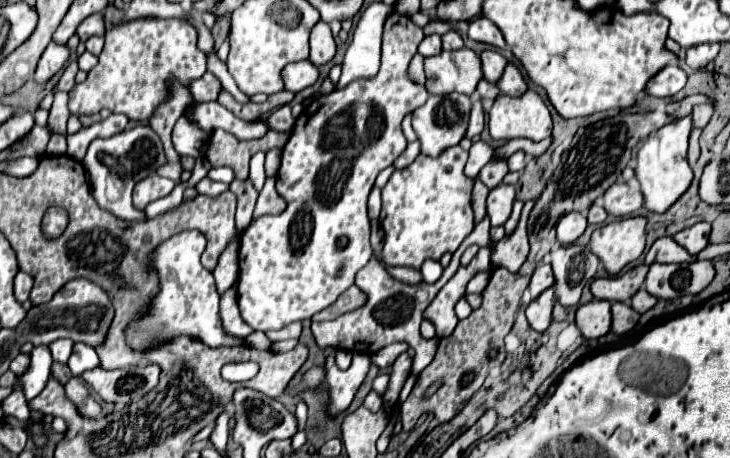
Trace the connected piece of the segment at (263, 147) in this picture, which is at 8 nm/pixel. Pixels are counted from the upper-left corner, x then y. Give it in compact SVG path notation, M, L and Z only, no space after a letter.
M215 130L211 138L211 150L207 158L213 166L229 166L235 170L235 178L249 176L249 160L255 152L267 152L275 146L282 148L288 141L289 133L277 132L266 135L259 140L237 140L225 130Z

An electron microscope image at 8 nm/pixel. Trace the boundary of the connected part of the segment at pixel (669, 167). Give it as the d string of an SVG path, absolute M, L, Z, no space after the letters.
M691 116L679 118L675 124L667 124L655 136L649 136L637 152L637 180L645 196L645 206L657 214L665 214L691 186L693 172L687 164L687 144L693 128Z

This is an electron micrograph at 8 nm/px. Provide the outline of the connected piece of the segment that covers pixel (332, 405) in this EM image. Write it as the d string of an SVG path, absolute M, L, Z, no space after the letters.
M326 348L325 367L329 370L327 374L327 384L329 384L329 414L337 416L339 412L347 410L349 404L353 402L355 392L363 384L369 368L371 368L371 358L367 354L353 354L353 364L347 370L339 370L335 364L336 350Z

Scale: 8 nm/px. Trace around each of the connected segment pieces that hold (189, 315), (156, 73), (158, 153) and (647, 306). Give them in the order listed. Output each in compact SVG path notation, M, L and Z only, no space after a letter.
M187 230L173 238L169 238L165 244L161 244L153 252L153 266L159 272L161 278L161 290L155 296L151 310L147 316L135 320L127 328L127 342L135 350L149 348L157 342L171 340L173 336L193 336L207 346L237 346L241 340L229 338L221 330L219 322L219 292L213 280L213 274L205 270L199 262L201 252L205 248L205 236Z
M137 18L129 22L121 22L105 32L105 48L99 54L99 64L87 74L83 84L75 84L73 92L69 92L69 110L77 116L77 112L93 112L97 114L103 108L109 108L115 114L125 114L129 120L145 120L153 114L155 106L165 98L167 80L177 76L181 84L189 80L201 78L207 70L207 56L197 48L197 28L181 18Z
M135 126L111 138L97 138L89 144L87 156L83 160L93 198L97 198L103 210L111 212L115 218L125 220L125 222L145 222L147 220L147 216L133 206L131 192L139 180L155 174L155 170L161 164L165 164L163 144L151 126Z
M641 290L641 294L637 294L637 296L631 300L633 310L635 310L635 312L639 312L639 314L645 314L645 312L647 312L647 310L651 310L655 304L657 304L657 298L647 296L647 292L645 292L645 290Z

